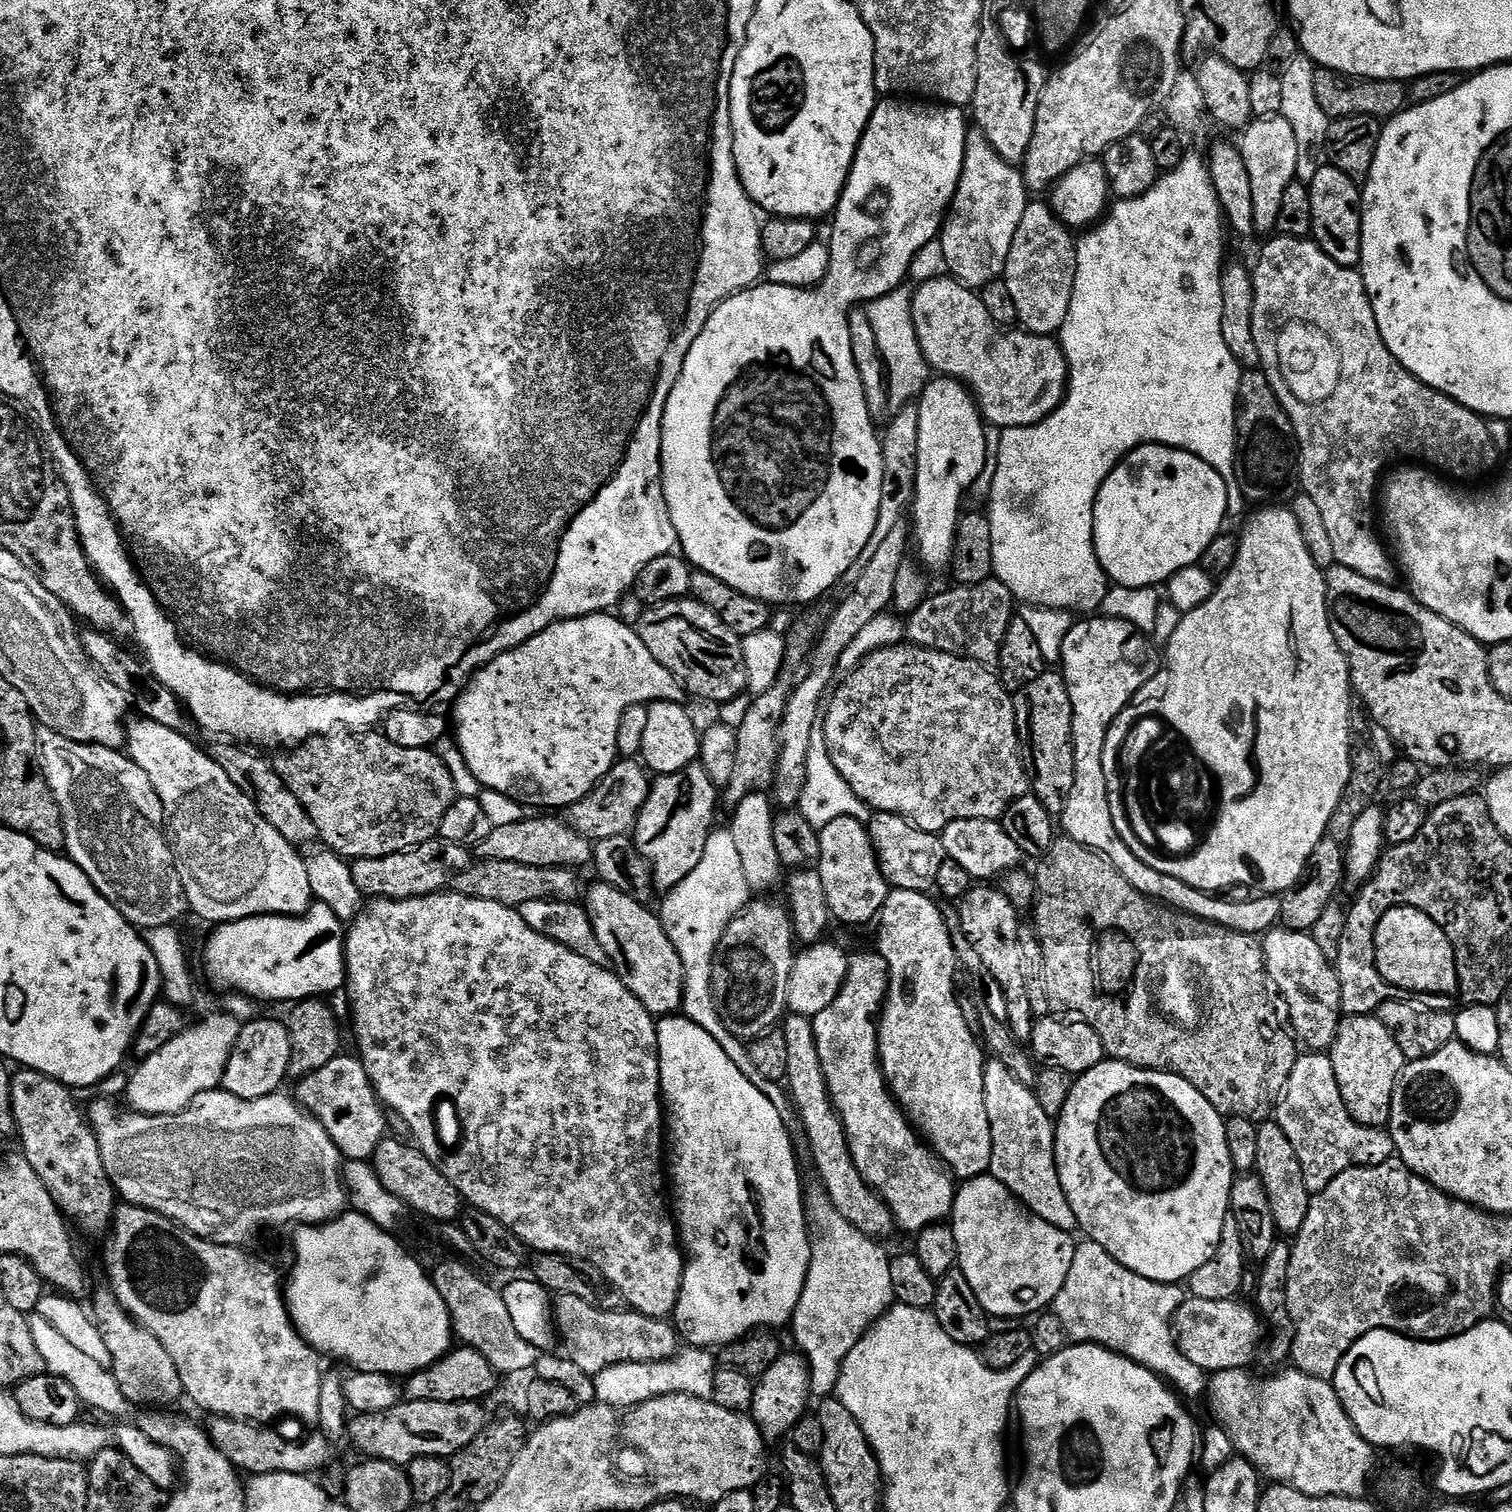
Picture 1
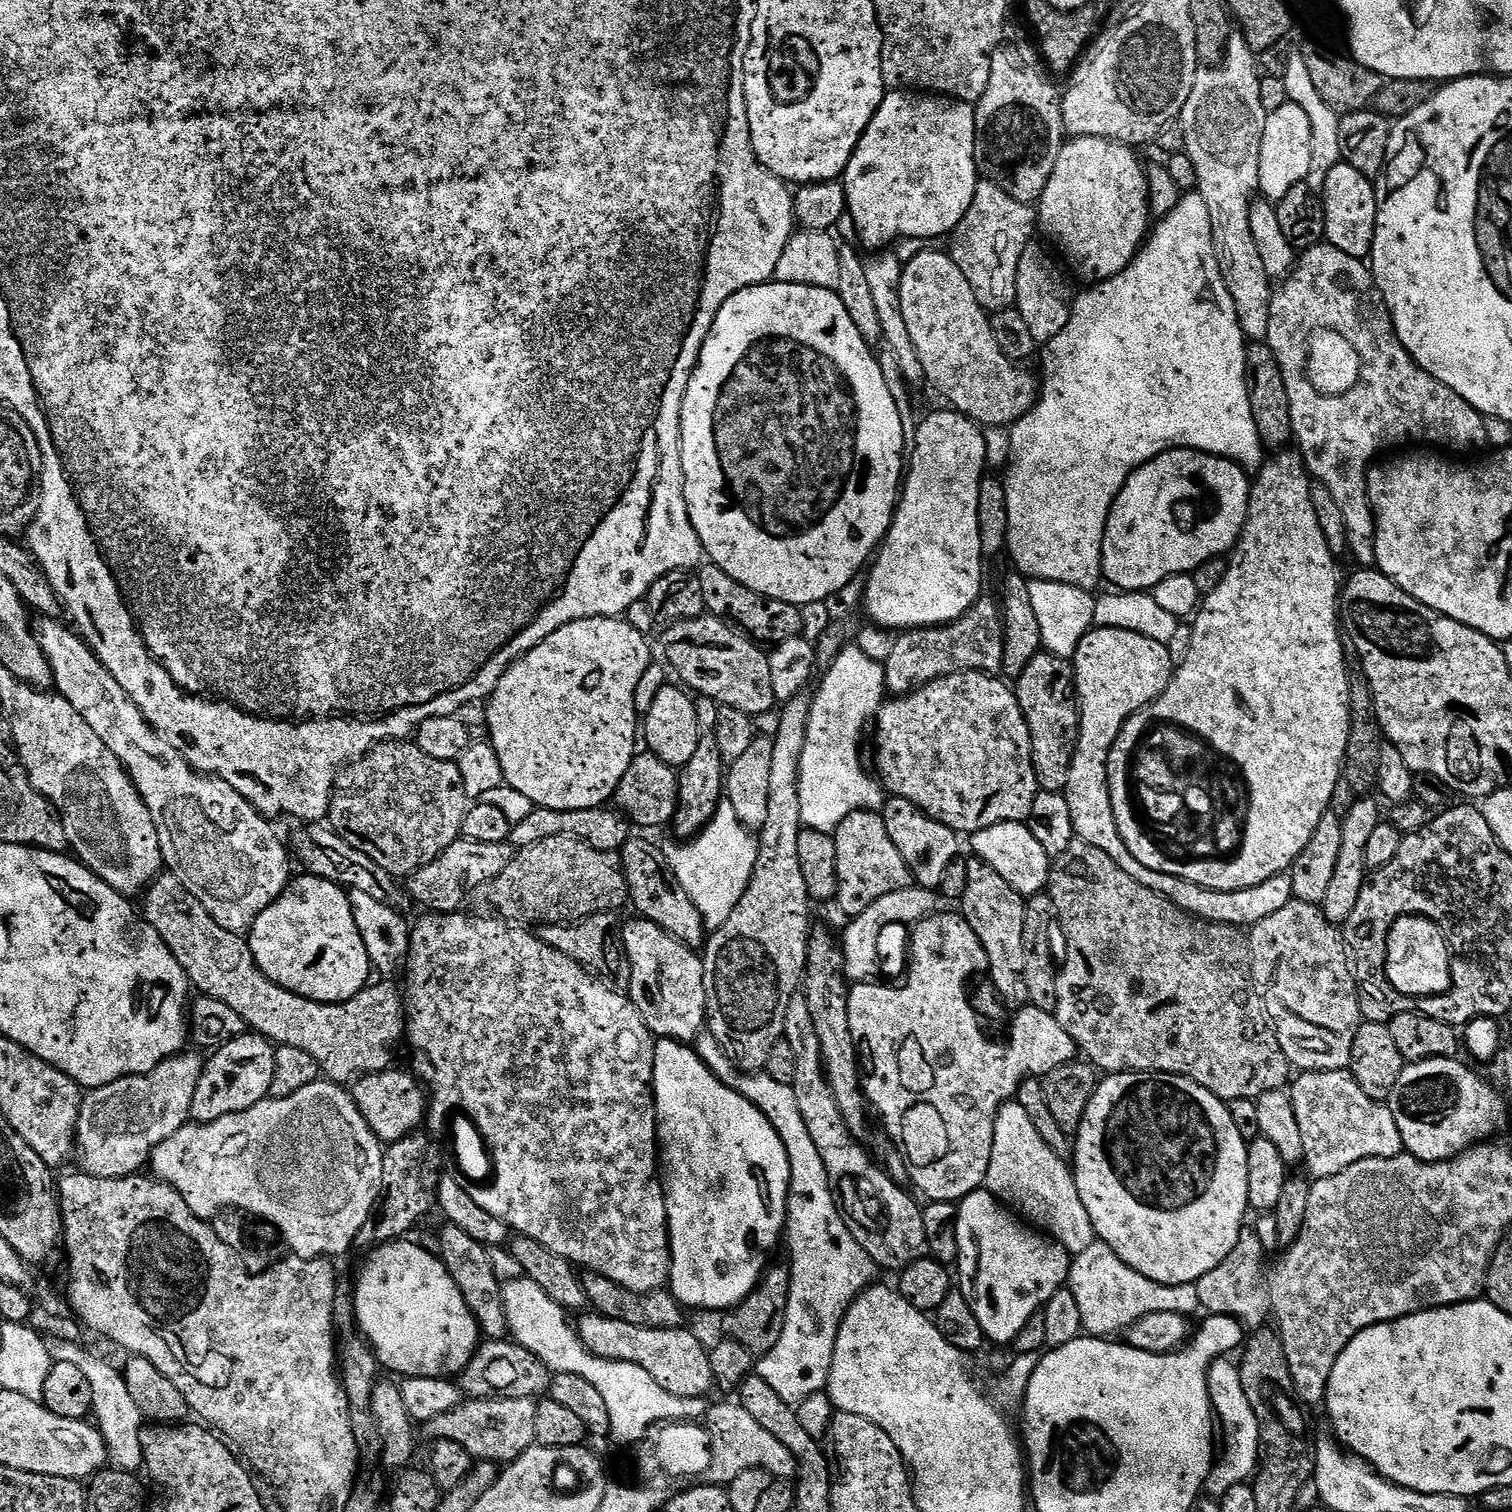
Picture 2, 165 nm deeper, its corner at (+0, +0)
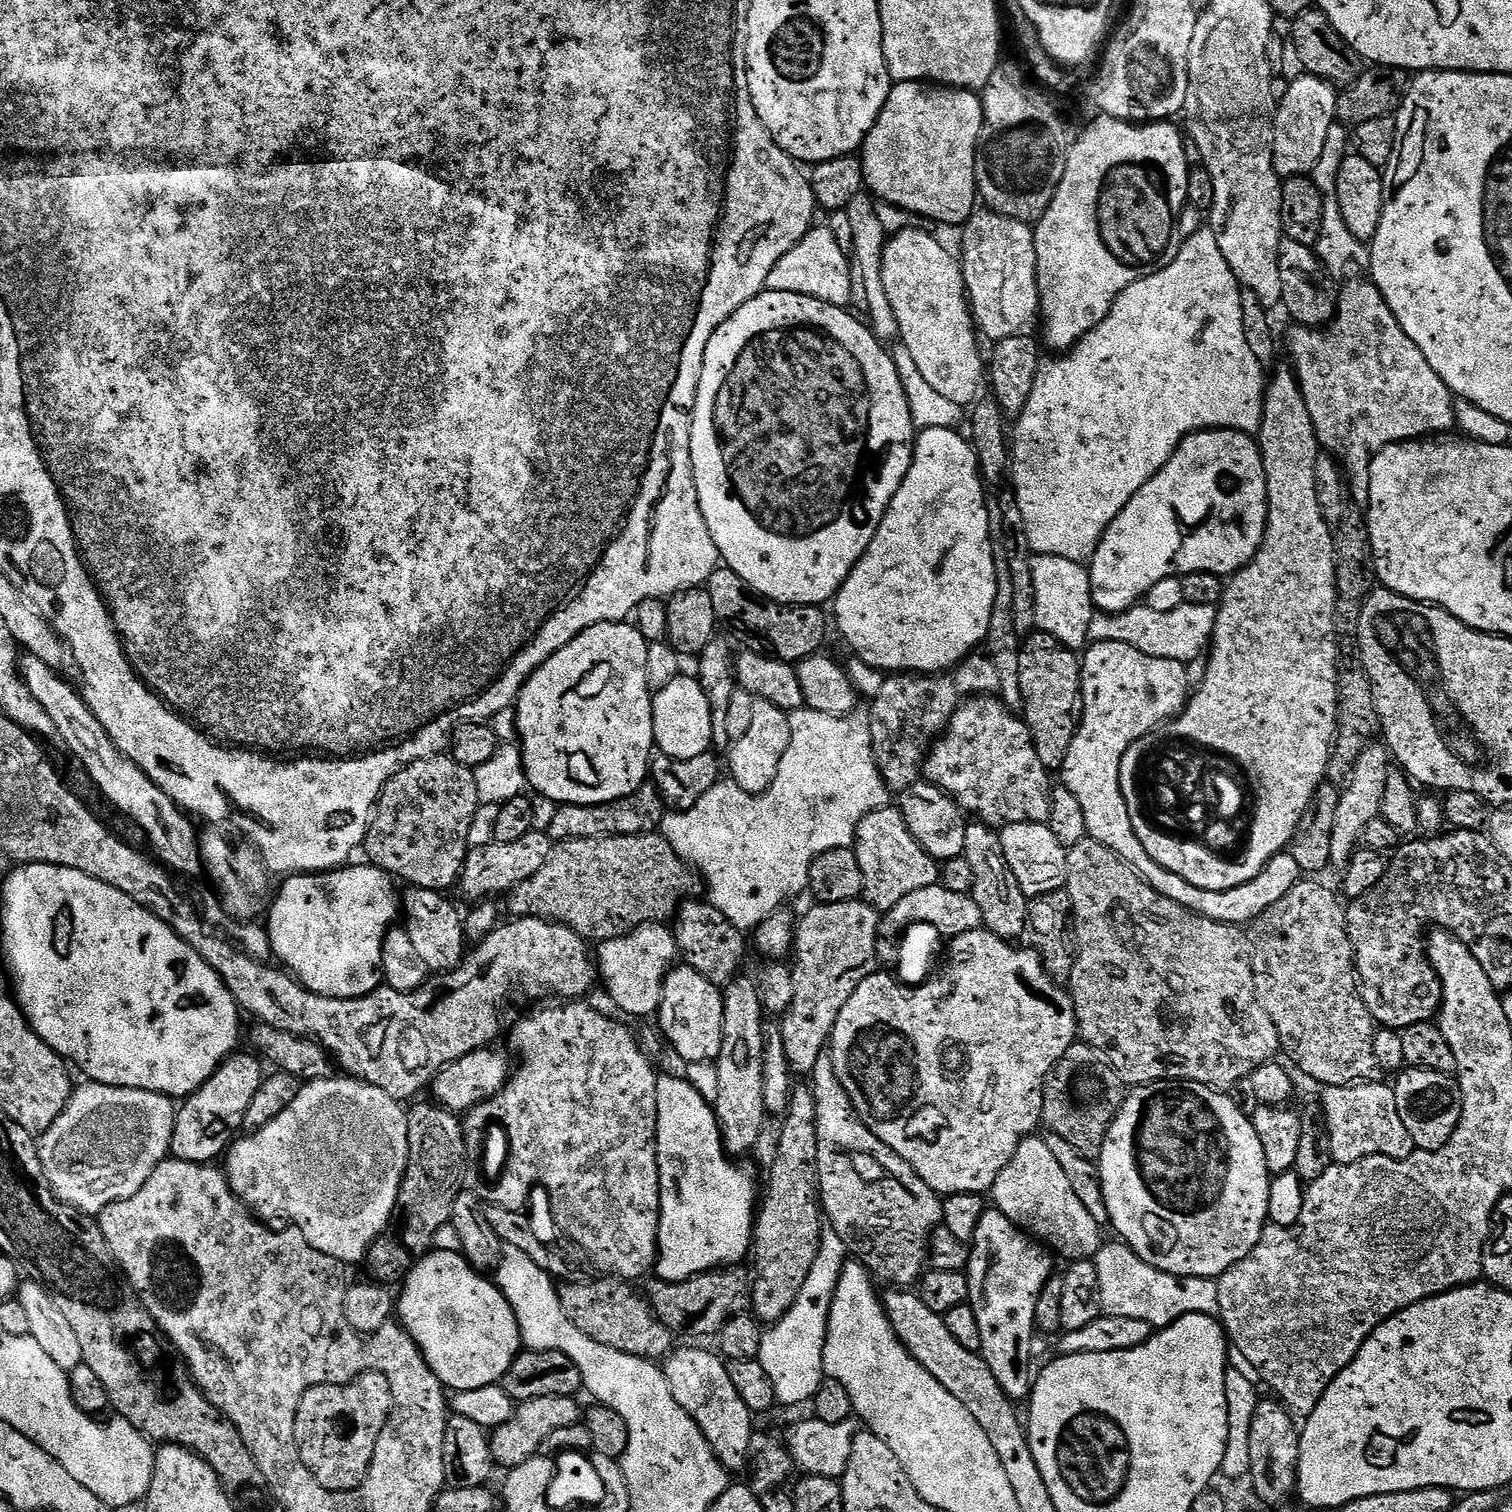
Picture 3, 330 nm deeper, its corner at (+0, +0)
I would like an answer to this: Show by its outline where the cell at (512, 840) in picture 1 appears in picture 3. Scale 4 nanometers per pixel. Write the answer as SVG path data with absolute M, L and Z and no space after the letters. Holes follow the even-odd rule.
M645 782L630 795L618 798L609 804L561 804L555 809L546 831L553 841L598 838L599 836L641 836L659 829L666 811L664 799L655 784Z

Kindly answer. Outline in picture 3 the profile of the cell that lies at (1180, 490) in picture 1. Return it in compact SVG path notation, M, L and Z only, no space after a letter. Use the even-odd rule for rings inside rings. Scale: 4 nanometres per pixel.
M1205 428L1203 432L1191 432L1174 450L1172 457L1152 475L1145 484L1126 502L1124 509L1110 522L1108 529L1100 540L1098 550L1092 555L1090 571L1092 574L1092 603L1102 612L1124 612L1127 608L1137 607L1138 601L1144 598L1156 582L1167 576L1182 577L1191 572L1209 572L1221 578L1231 577L1249 564L1258 554L1264 537L1264 527L1268 517L1268 499L1266 498L1266 470L1262 466L1260 445L1249 433L1230 430L1229 428Z

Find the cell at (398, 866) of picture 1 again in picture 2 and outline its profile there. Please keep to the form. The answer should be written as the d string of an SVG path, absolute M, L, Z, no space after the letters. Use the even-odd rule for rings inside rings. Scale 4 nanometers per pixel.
M463 838L455 840L434 862L419 868L413 876L407 877L406 892L409 897L421 900L432 914L464 912L464 903L483 889L516 857L517 849L505 842L470 842Z

